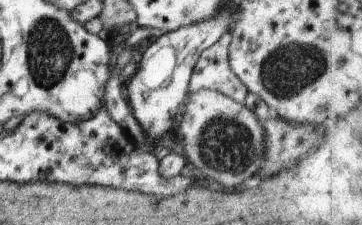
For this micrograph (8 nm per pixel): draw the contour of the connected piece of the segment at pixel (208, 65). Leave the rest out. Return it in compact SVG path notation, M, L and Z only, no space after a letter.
M227 30L216 40L215 44L203 50L188 80L188 94L201 89L209 89L242 104L248 90L231 72L228 65L228 46L231 37L230 30Z

